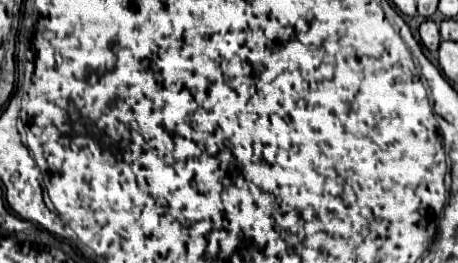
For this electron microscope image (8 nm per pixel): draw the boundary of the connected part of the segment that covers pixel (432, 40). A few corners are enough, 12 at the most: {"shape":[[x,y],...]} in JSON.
{"shape":[[420,24],[420,40],[436,56],[442,42],[438,24]]}

